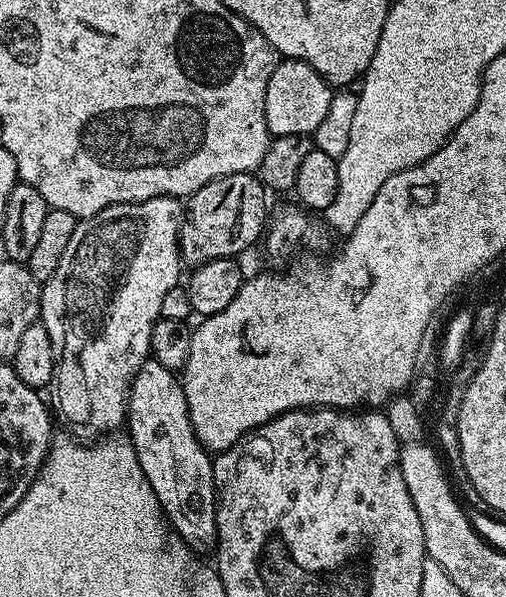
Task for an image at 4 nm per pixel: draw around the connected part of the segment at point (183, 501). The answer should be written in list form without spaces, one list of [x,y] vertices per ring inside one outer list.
[[[159,362],[143,363],[131,381],[127,397],[127,421],[131,446],[137,452],[141,472],[157,496],[168,527],[179,533],[178,541],[196,555],[210,555],[215,548],[215,468],[212,455],[199,443],[187,415],[185,392],[180,375]]]

